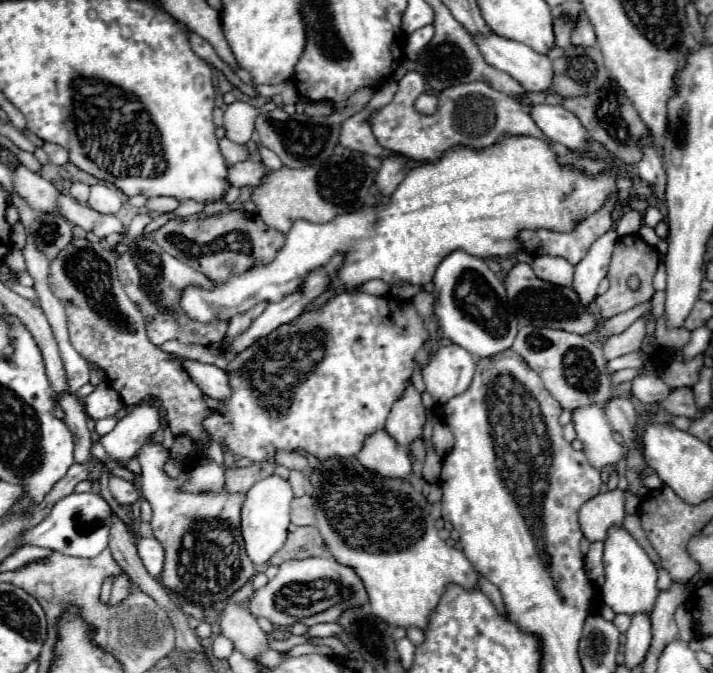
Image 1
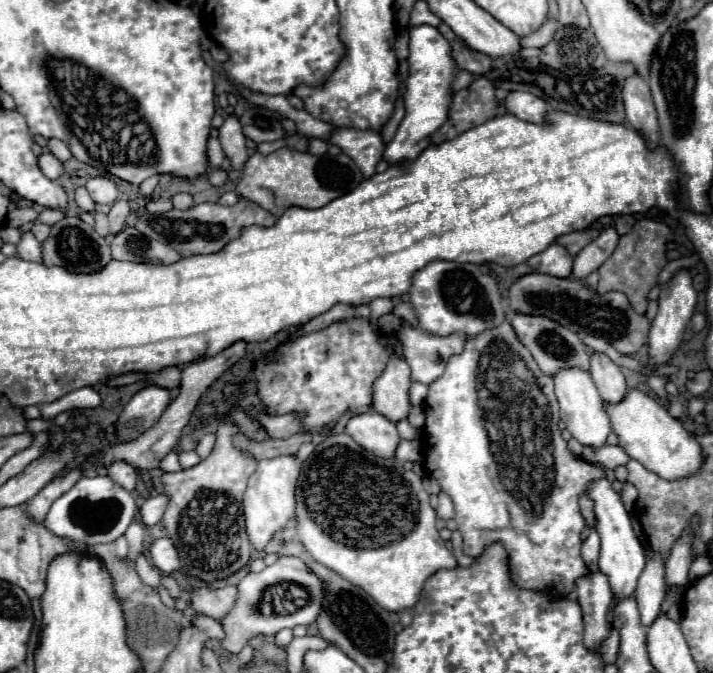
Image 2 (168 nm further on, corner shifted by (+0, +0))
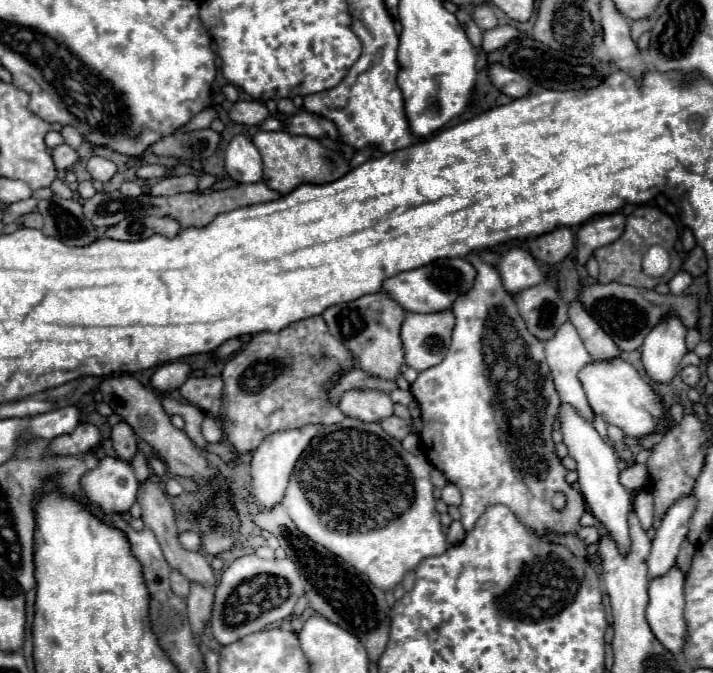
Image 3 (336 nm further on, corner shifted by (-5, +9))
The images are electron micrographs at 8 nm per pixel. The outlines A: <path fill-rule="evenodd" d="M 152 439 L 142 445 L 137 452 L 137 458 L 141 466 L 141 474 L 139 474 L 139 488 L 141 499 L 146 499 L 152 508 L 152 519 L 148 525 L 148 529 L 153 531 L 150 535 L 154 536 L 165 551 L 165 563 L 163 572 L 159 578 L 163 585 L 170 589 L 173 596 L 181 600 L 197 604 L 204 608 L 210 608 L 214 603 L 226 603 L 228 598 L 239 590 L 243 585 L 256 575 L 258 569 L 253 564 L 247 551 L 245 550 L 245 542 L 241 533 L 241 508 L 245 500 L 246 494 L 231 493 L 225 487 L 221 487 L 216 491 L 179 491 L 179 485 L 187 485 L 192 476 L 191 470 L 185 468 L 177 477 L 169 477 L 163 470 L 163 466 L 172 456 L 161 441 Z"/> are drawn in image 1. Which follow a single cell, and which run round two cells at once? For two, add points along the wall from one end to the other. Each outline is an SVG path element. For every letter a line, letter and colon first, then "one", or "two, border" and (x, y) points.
A: one

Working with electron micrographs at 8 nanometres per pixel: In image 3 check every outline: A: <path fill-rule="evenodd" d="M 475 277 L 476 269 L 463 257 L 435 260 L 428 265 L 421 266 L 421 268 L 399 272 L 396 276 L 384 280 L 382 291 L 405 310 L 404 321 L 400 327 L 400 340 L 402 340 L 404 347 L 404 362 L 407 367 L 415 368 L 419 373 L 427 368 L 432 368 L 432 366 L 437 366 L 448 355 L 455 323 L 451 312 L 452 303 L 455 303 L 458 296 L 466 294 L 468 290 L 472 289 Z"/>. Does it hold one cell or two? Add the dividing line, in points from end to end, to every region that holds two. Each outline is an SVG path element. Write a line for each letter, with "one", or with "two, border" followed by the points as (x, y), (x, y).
A: two, border (450, 309), (427, 313), (405, 311)

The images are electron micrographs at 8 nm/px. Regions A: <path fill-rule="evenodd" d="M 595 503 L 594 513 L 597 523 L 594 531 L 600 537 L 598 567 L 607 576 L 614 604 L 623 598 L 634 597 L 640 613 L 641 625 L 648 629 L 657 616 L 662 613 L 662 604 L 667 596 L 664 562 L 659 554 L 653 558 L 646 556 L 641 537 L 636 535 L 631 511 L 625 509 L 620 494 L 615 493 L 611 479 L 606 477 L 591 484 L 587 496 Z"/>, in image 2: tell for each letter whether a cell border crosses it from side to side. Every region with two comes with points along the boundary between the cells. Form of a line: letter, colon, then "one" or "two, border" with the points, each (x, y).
A: two, border (647, 557), (646, 564), (638, 577), (633, 593), (634, 596)

